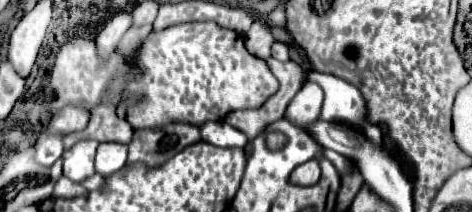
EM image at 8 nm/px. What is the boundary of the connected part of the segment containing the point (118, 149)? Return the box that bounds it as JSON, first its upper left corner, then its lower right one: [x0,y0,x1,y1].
[96,143,128,177]

